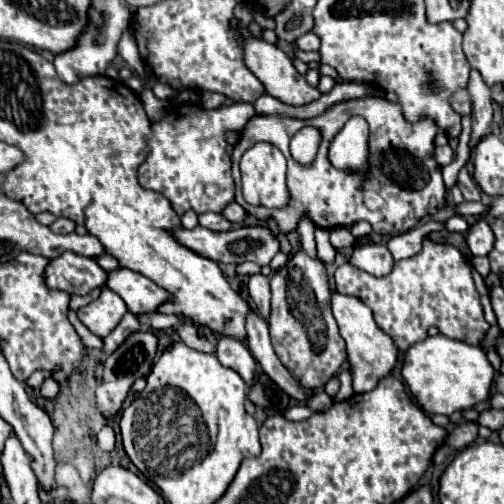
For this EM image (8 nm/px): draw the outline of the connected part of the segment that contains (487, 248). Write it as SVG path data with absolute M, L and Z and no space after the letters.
M477 220L467 230L467 246L473 256L487 256L493 250L495 236L485 220Z

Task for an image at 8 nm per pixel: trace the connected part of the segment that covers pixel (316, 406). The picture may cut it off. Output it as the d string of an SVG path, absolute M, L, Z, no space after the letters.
M317 392L317 394L313 394L311 398L307 398L307 406L313 408L315 412L323 412L323 410L327 410L331 404L333 404L333 400L331 400L325 392Z

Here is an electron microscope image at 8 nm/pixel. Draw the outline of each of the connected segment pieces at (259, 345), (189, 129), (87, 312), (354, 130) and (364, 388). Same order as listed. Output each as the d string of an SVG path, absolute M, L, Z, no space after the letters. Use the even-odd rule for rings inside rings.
M249 310L247 320L245 320L245 330L247 330L247 348L251 350L251 354L255 356L255 360L261 364L261 368L265 370L265 374L291 398L295 400L305 400L305 390L297 384L297 380L291 376L291 372L281 364L281 360L277 358L273 346L271 346L271 338L269 338L269 328L267 328L267 320L263 316L259 316L257 310Z
M245 102L221 106L217 110L205 110L195 104L177 104L161 122L153 124L153 138L149 140L151 154L139 166L139 184L169 198L179 216L187 210L195 210L197 214L223 212L225 206L235 200L225 132L241 130L251 116L255 116L255 108ZM207 184L217 186L217 200L211 200L205 194Z
M103 286L99 298L95 298L87 306L83 306L77 312L77 316L93 334L103 338L111 330L115 330L115 326L125 316L125 312L127 312L127 304L107 286Z
M353 116L331 142L329 160L333 162L333 166L343 170L365 172L367 170L367 138L369 138L369 126L365 118Z
M331 290L331 310L333 310L333 316L337 320L339 334L347 344L347 356L349 356L351 370L353 370L353 390L357 394L369 392L371 388L377 386L377 382L381 378L391 374L391 370L395 368L397 348L395 348L393 340L385 332L381 332L379 326L375 324L371 308L365 306L359 298Z

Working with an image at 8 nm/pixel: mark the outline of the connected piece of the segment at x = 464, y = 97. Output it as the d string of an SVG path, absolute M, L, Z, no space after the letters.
M457 90L451 96L451 106L453 106L455 112L459 112L463 116L469 116L471 114L471 98L469 98L469 92L467 90Z

